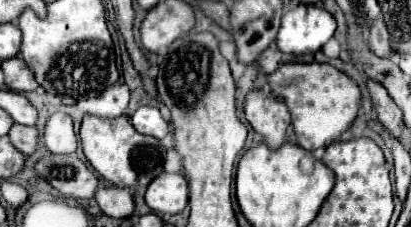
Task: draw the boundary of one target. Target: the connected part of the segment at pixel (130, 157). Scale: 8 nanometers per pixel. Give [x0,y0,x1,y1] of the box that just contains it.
[79,115,167,189]

